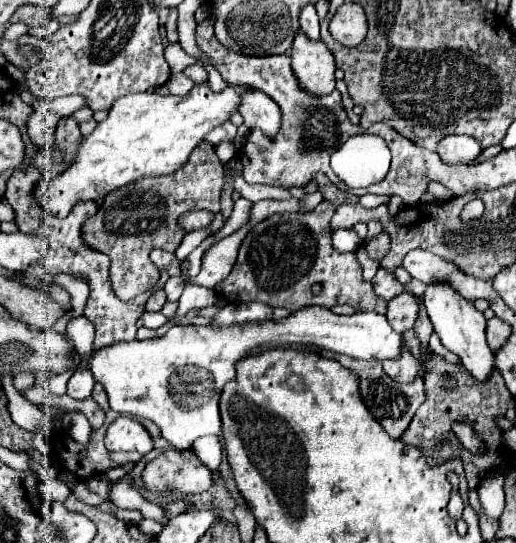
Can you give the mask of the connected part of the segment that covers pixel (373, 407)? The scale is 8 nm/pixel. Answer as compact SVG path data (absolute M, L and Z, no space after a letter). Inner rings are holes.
M322 350L320 354L326 356L326 358L338 360L344 368L348 368L354 374L358 374L360 396L362 396L366 408L372 412L372 416L382 424L382 428L392 438L398 438L404 432L404 428L412 420L416 408L426 400L424 382L422 382L422 376L420 374L416 376L416 380L412 384L396 384L394 380L390 380L390 376L384 376L382 364L376 362L376 360L368 360L368 362L366 360L354 360L354 358L348 358L348 356L342 356L342 354L332 354L332 352L326 352L326 350Z

